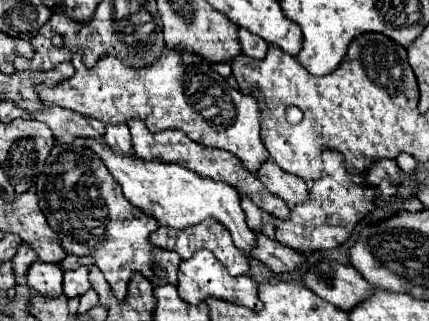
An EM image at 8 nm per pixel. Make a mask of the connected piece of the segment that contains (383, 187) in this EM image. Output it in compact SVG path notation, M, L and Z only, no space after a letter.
M379 160L373 164L373 168L369 168L365 184L371 188L381 190L381 194L385 194L387 198L393 198L397 194L397 188L401 184L401 176L399 176L399 166L395 164L395 160Z

